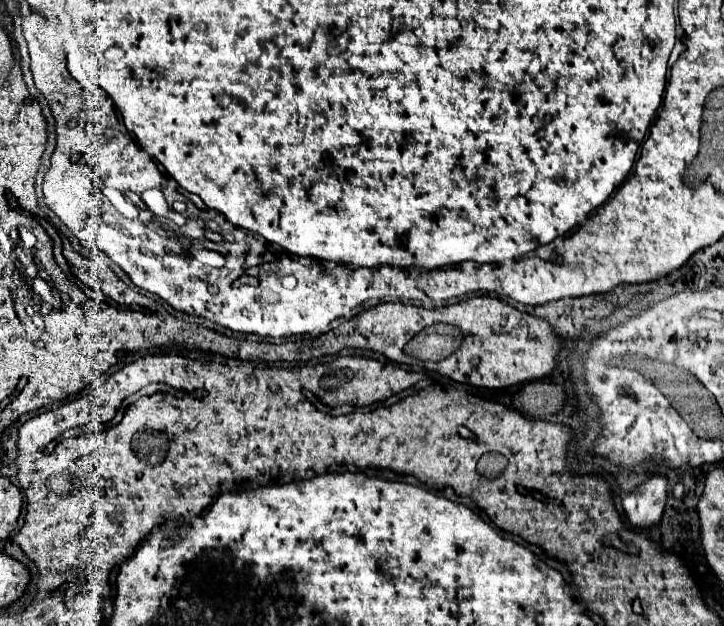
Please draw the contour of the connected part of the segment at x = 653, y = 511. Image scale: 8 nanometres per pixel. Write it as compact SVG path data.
M650 474L624 500L624 512L634 528L648 528L662 516L666 504L668 480L662 474Z

